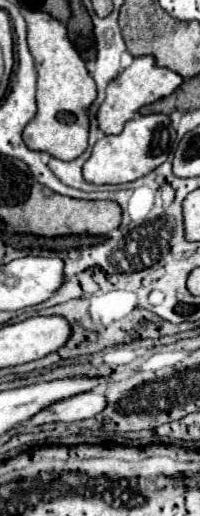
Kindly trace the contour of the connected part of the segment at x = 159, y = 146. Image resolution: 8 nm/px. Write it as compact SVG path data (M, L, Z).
M149 114L137 116L129 120L121 134L117 136L103 136L93 146L89 160L83 166L83 176L87 182L93 184L123 184L147 176L151 170L161 166L169 154L177 148L177 134L171 126L169 116L165 114Z

